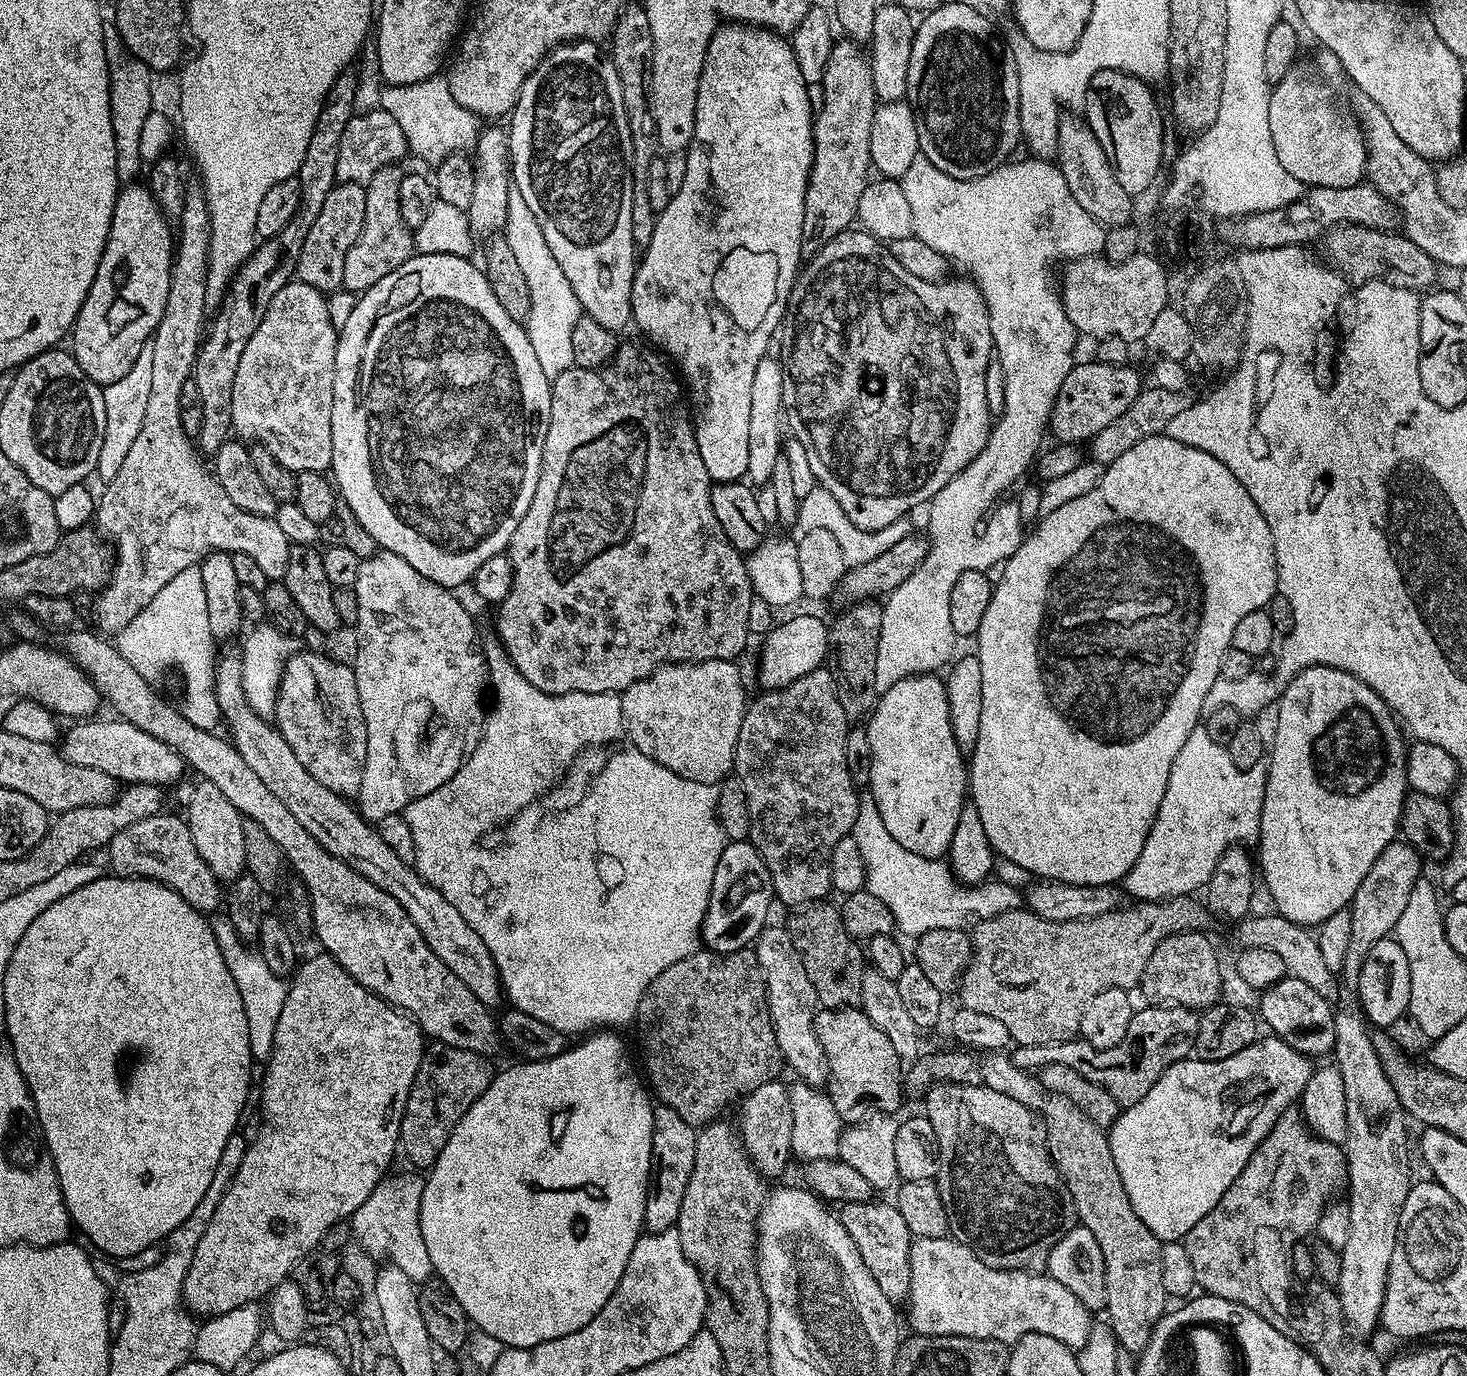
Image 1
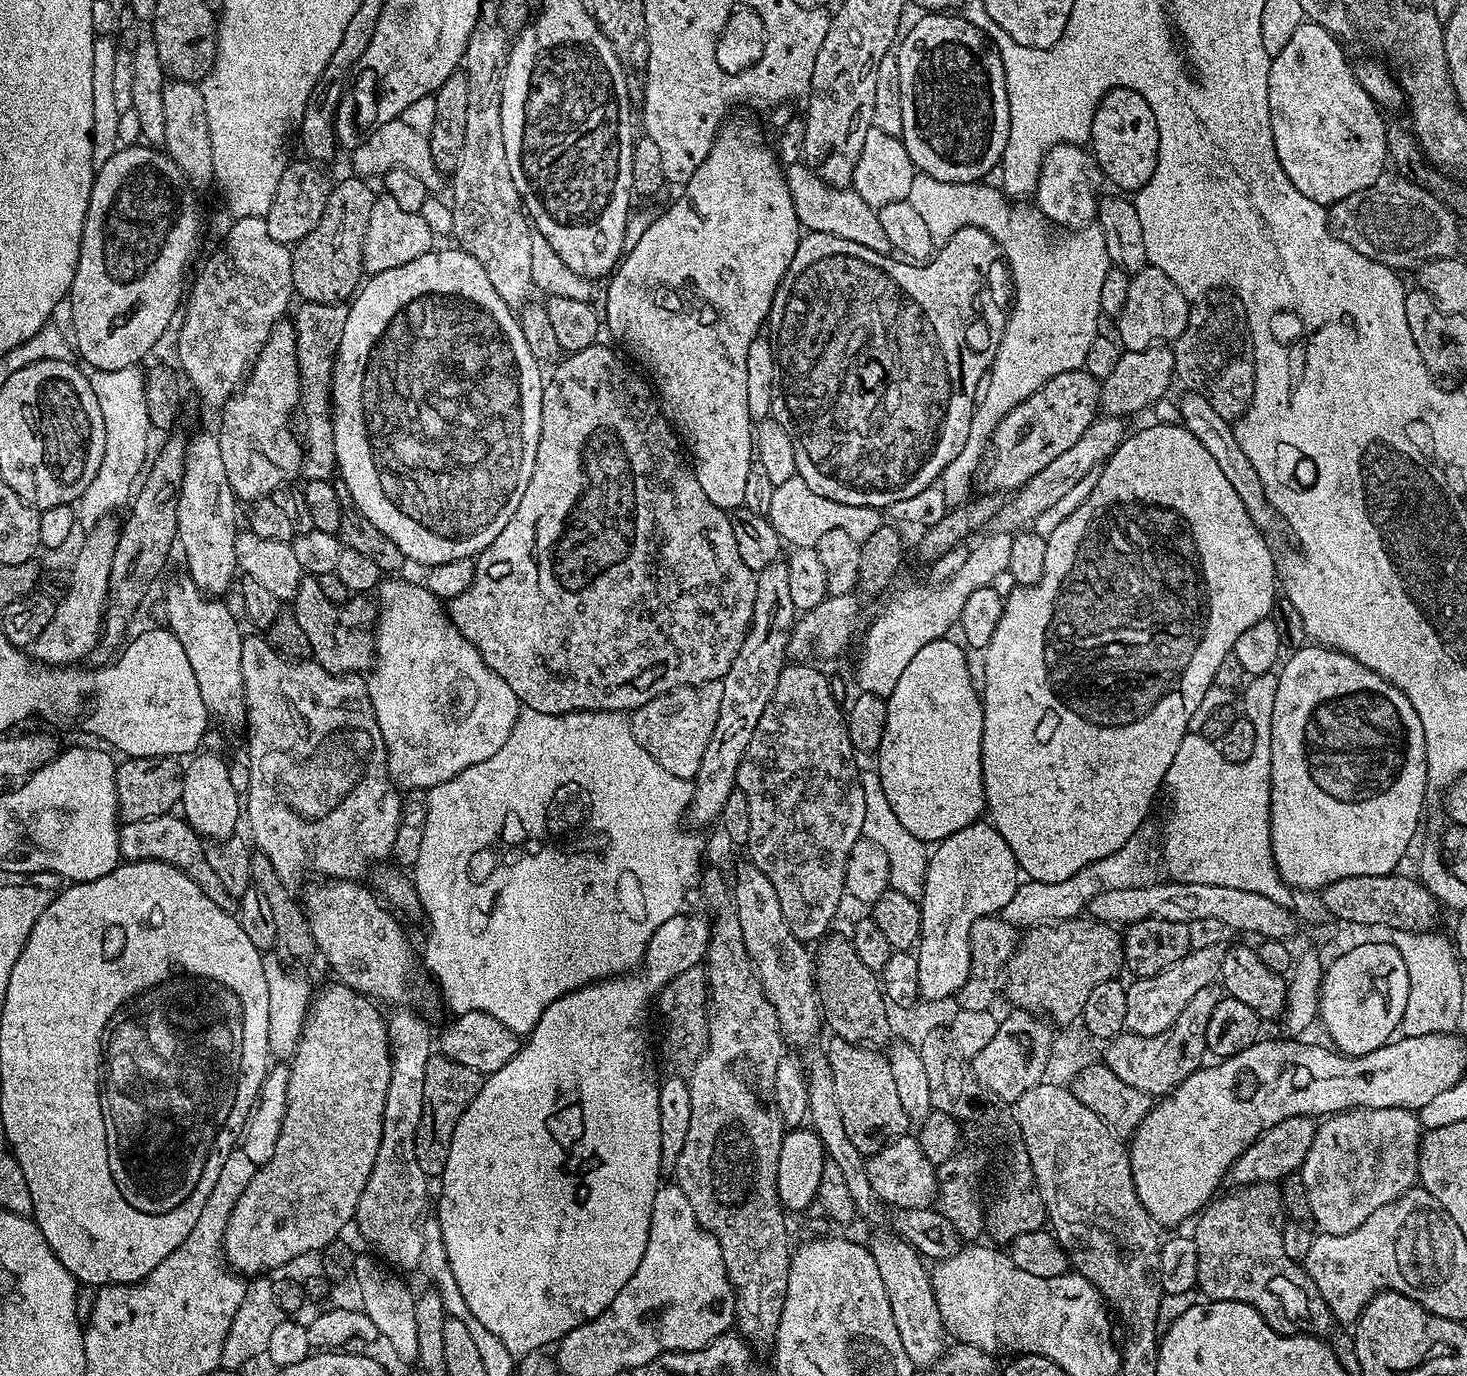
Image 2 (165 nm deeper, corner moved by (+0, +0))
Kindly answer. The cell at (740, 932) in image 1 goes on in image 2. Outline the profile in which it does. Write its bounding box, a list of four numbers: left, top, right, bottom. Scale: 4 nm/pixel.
[434,914,710,1358]

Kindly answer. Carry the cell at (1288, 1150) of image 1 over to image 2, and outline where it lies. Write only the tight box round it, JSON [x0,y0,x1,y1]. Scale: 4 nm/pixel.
[1194,1182,1300,1334]

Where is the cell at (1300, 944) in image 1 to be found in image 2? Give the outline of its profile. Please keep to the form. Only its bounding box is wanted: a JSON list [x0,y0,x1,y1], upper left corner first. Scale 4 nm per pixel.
[1125,947,1221,1036]

